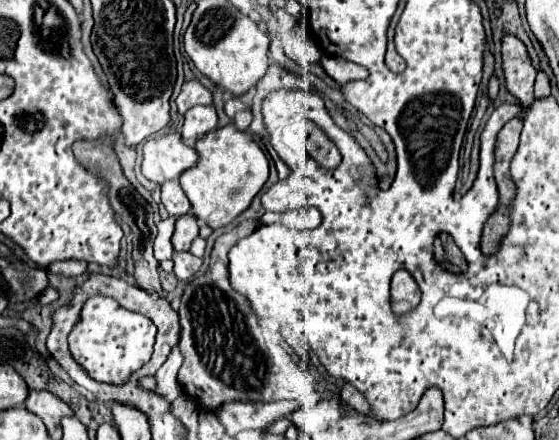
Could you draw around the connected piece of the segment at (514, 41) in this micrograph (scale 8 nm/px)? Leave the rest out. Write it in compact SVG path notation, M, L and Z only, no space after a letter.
M505 35L503 39L503 71L507 89L521 99L523 105L529 105L533 97L533 83L535 83L535 67L527 53L527 47L521 39L513 35Z

